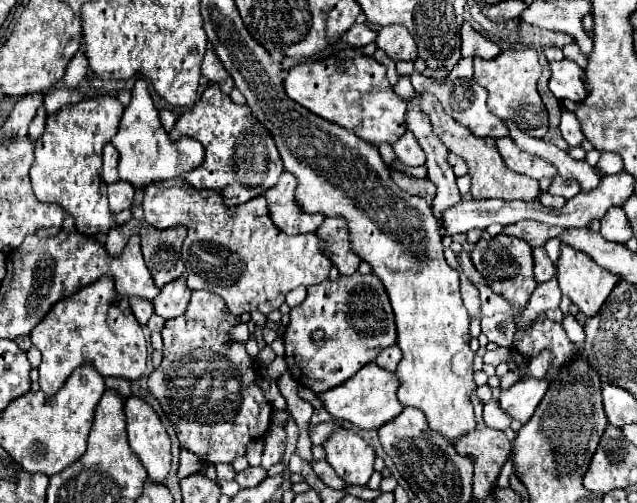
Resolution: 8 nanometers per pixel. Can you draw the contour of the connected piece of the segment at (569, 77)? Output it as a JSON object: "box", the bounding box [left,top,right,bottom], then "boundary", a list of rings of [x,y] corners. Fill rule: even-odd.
{"box":[549,59,587,101],"boundary":[[[569,59],[553,61],[549,89],[559,101],[565,101],[565,99],[583,101],[587,97],[587,91],[583,87],[583,69]]]}

